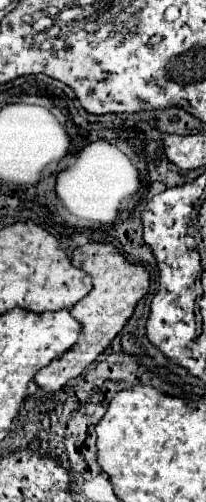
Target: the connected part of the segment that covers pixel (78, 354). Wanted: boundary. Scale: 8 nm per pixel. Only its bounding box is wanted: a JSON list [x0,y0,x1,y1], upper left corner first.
[33,243,149,391]

